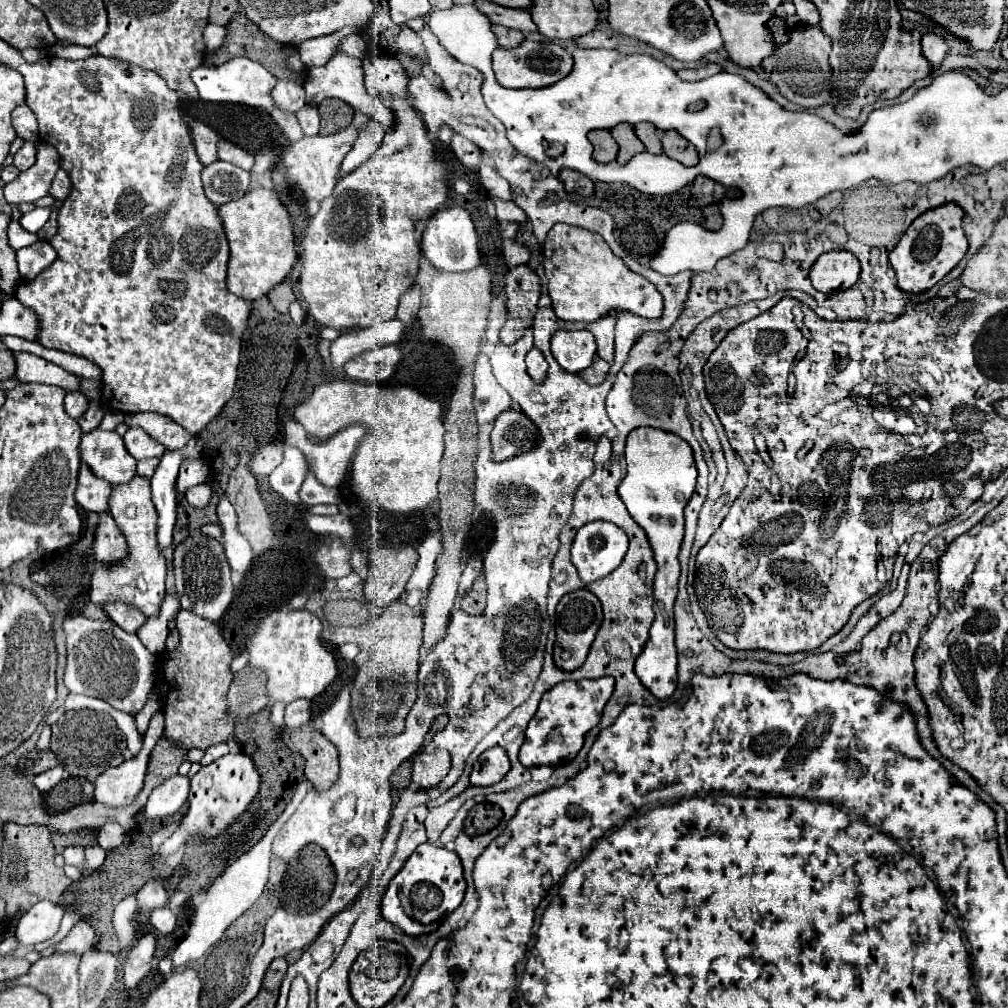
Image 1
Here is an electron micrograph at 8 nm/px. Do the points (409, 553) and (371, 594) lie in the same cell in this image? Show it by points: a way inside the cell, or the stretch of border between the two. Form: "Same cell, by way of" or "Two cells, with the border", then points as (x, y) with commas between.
Same cell, by way of (388, 576)

